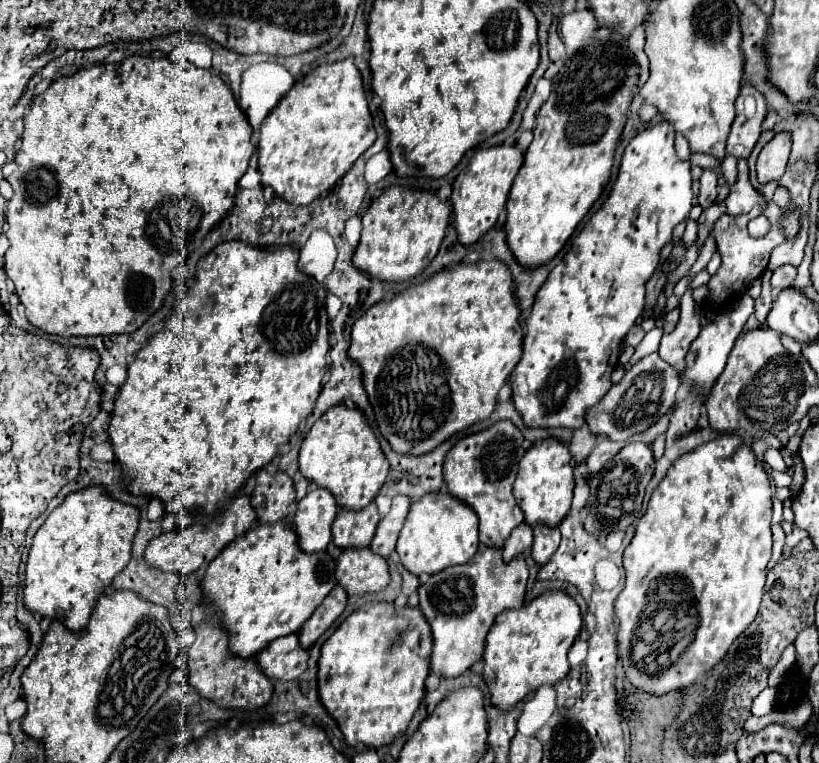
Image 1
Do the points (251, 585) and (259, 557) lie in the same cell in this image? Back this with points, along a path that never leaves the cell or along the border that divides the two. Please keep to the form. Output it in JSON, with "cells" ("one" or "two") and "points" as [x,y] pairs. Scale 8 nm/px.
{"cells":"one","points":[[253,572]]}

